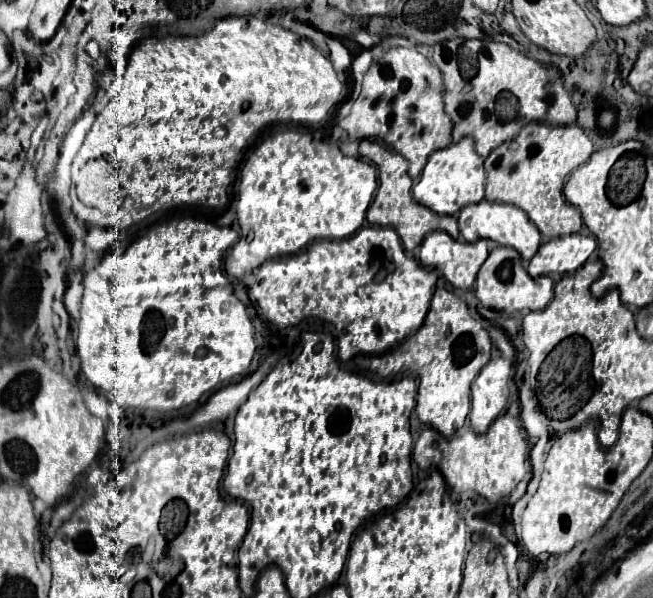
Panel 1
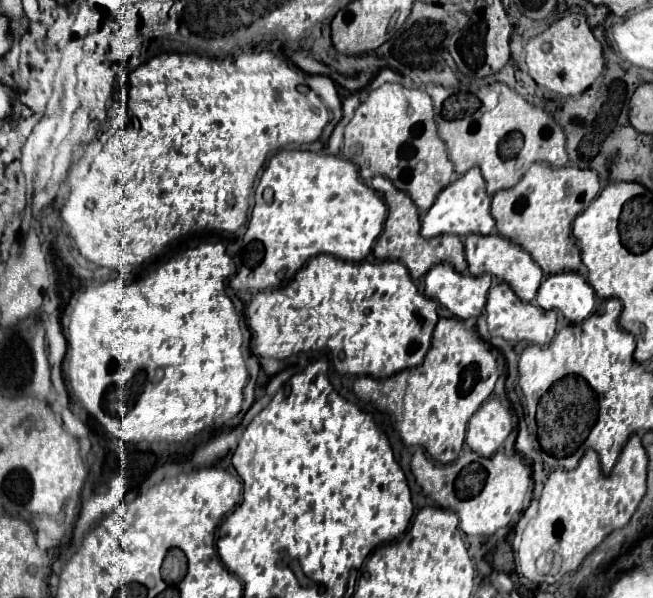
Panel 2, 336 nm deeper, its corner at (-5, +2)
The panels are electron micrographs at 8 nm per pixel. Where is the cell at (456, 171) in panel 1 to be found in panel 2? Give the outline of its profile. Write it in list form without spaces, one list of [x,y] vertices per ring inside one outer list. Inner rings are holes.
[[[478,167],[466,171],[436,195],[434,205],[422,215],[422,229],[420,229],[422,237],[436,237],[442,233],[488,235],[492,231],[494,231],[494,219],[490,215],[490,195],[486,193],[486,183]]]

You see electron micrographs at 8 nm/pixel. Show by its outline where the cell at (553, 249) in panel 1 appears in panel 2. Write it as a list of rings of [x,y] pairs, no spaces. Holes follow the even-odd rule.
[[[562,271],[546,277],[538,289],[536,303],[542,309],[554,309],[568,321],[578,323],[594,311],[596,295],[582,273]]]

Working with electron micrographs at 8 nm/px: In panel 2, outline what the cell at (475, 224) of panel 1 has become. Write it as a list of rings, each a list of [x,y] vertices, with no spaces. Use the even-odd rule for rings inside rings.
[[[498,233],[490,235],[490,237],[468,235],[464,241],[464,249],[466,249],[468,273],[472,273],[472,275],[482,275],[482,273],[496,275],[498,279],[506,281],[522,301],[532,301],[536,297],[536,291],[542,283],[544,273],[536,265],[536,261],[530,257],[530,253],[526,253],[526,249],[522,249],[518,243],[506,239]]]

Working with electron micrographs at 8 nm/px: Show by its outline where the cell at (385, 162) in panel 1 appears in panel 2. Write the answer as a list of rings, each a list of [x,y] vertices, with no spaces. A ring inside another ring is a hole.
[[[376,175],[372,179],[372,189],[382,193],[382,199],[386,201],[386,207],[388,207],[388,217],[386,217],[386,223],[384,223],[384,229],[374,245],[374,257],[376,259],[394,259],[394,261],[400,261],[408,267],[410,275],[414,279],[422,277],[432,265],[440,263],[440,261],[446,261],[450,263],[456,271],[464,273],[468,269],[466,265],[466,259],[464,259],[464,245],[460,241],[460,237],[450,237],[450,235],[442,235],[442,237],[432,237],[432,239],[424,239],[420,233],[418,233],[418,225],[420,225],[420,213],[418,213],[418,207],[414,205],[414,201],[410,197],[406,197],[408,193],[406,191],[400,191],[392,185],[390,179],[382,177],[382,175]]]

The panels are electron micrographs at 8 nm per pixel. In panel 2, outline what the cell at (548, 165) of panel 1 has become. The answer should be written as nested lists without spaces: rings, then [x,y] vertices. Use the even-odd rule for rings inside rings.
[[[536,161],[524,177],[510,189],[500,189],[492,195],[492,217],[496,221],[496,233],[514,239],[514,243],[522,245],[532,259],[542,267],[544,273],[558,273],[558,269],[580,269],[582,257],[580,247],[572,235],[574,217],[600,193],[598,173],[592,169],[578,169],[572,165],[566,167],[550,167],[546,163]]]

